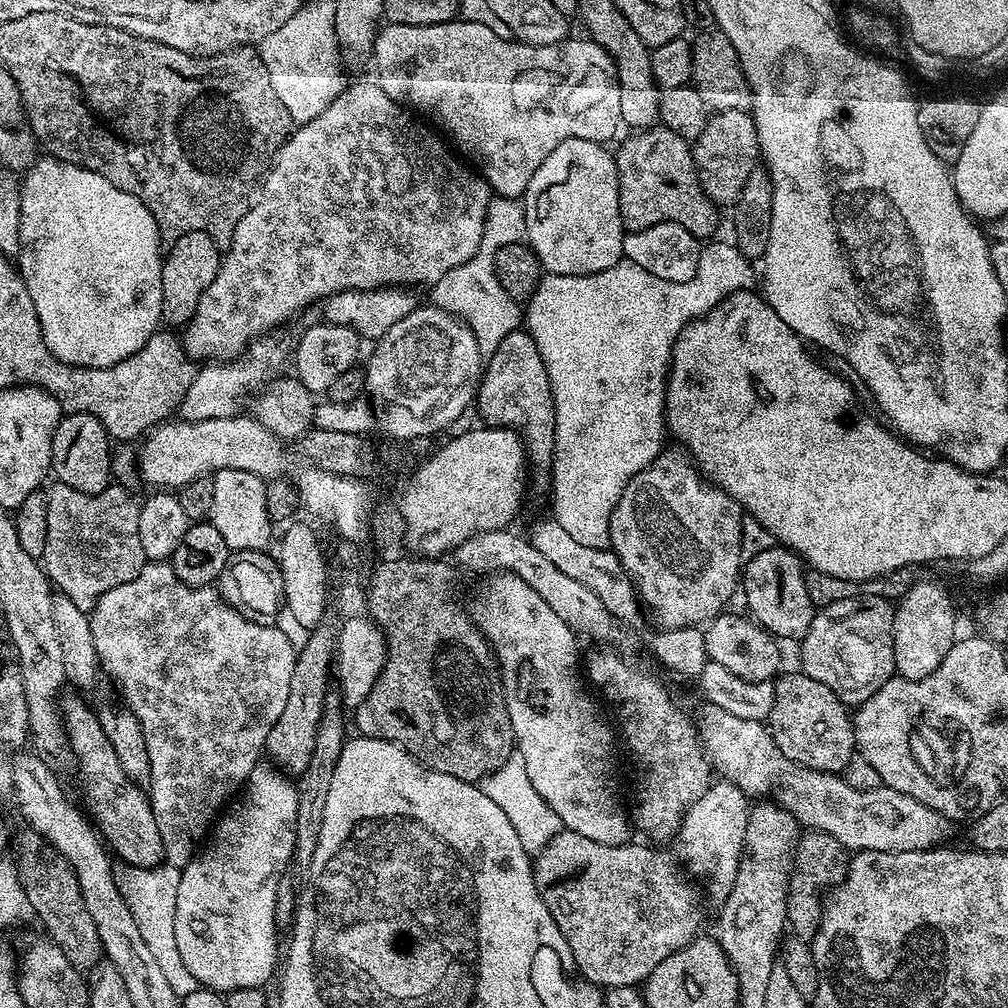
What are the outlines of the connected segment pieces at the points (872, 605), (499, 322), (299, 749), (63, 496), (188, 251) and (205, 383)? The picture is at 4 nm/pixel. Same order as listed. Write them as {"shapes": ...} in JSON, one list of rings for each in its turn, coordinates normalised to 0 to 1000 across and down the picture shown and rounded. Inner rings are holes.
{"shapes":[[[[851,590],[816,600],[807,610],[804,625],[793,636],[793,662],[798,670],[815,677],[815,681],[823,681],[838,700],[859,697],[888,668],[885,626],[889,605],[886,596],[878,591]]],[[[489,193],[485,206],[480,210],[481,226],[476,246],[462,260],[450,264],[433,282],[428,283],[428,305],[437,306],[453,313],[466,327],[474,347],[481,354],[488,353],[494,347],[494,339],[502,331],[513,328],[518,321],[517,303],[498,286],[491,272],[491,253],[494,248],[512,239],[523,239],[522,208],[519,201],[510,194]]],[[[316,621],[309,624],[307,637],[295,646],[292,657],[292,669],[288,672],[288,688],[284,692],[284,701],[280,703],[280,709],[276,716],[268,724],[262,741],[271,759],[277,760],[283,767],[299,768],[308,759],[309,749],[312,747],[313,732],[314,731],[316,716],[321,710],[323,697],[321,688],[325,683],[325,671],[327,675],[327,662],[331,655],[334,628]]],[[[59,478],[53,479],[53,483],[47,485],[47,536],[46,546],[42,553],[42,563],[49,572],[49,576],[64,591],[67,591],[74,599],[74,601],[82,607],[90,608],[95,601],[95,594],[103,588],[107,588],[114,581],[119,581],[122,577],[129,577],[129,574],[135,573],[143,561],[147,558],[144,546],[141,543],[141,538],[138,535],[138,519],[137,510],[139,503],[136,496],[134,497],[126,488],[124,483],[117,480],[110,480],[104,487],[97,491],[81,490],[80,487],[73,486],[72,483],[65,482]]],[[[186,230],[174,235],[170,240],[171,247],[168,250],[166,247],[161,258],[161,312],[159,315],[164,322],[183,323],[189,317],[192,308],[196,308],[196,300],[204,284],[212,280],[218,267],[220,248],[214,243],[213,237],[202,230]]],[[[262,339],[251,340],[248,351],[243,351],[235,356],[203,360],[195,368],[192,379],[188,381],[188,387],[185,387],[185,391],[181,395],[177,406],[178,416],[192,421],[204,419],[208,415],[224,415],[235,412],[239,408],[238,400],[241,399],[242,393],[248,392],[249,389],[257,390],[271,376],[270,345],[266,341],[258,340]]]]}

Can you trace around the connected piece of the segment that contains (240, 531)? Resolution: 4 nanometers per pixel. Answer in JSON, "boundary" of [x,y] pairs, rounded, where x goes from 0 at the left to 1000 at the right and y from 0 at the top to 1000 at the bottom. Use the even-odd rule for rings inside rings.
{"boundary":[[[220,466],[210,472],[212,478],[212,506],[208,518],[220,530],[224,542],[231,549],[257,548],[265,545],[270,536],[272,517],[266,508],[264,490],[266,482],[263,473],[253,472],[244,466]]]}

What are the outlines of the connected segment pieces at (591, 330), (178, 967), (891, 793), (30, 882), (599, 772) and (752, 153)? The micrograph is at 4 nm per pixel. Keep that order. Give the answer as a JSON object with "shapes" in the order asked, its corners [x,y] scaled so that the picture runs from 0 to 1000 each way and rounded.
{"shapes":[[[[713,238],[706,240],[711,240],[711,242],[703,241],[701,244],[695,245],[692,268],[688,268],[688,276],[685,276],[685,280],[661,280],[661,276],[649,276],[649,272],[637,268],[637,264],[629,264],[629,260],[616,257],[615,261],[610,262],[605,268],[597,268],[593,272],[585,274],[537,273],[528,294],[522,299],[522,328],[534,343],[534,351],[538,351],[542,371],[546,375],[548,394],[550,395],[550,411],[552,412],[552,448],[548,452],[548,467],[546,469],[547,511],[554,518],[554,522],[558,522],[558,526],[562,526],[562,530],[565,530],[565,534],[569,534],[569,538],[577,538],[577,542],[597,544],[604,539],[605,514],[609,510],[609,502],[613,498],[617,486],[621,486],[621,482],[625,478],[625,474],[629,474],[629,470],[633,470],[639,464],[646,462],[657,447],[655,439],[658,438],[659,433],[661,434],[659,387],[667,356],[667,344],[673,331],[686,317],[690,317],[693,313],[698,313],[704,308],[708,308],[724,292],[747,285],[747,263],[730,247],[729,241],[722,239],[721,242],[720,239]]],[[[123,859],[115,865],[115,878],[119,881],[119,887],[125,899],[129,901],[129,907],[133,907],[133,915],[137,917],[137,923],[141,923],[141,931],[145,931],[145,938],[157,950],[157,959],[161,961],[162,968],[169,973],[173,986],[185,989],[194,983],[196,977],[192,966],[185,960],[185,954],[181,954],[181,946],[177,944],[177,934],[173,931],[173,903],[177,899],[177,875],[179,874],[179,862],[170,859],[156,859],[146,861],[140,859]]],[[[702,698],[692,710],[692,729],[694,740],[702,751],[707,763],[717,773],[725,778],[731,778],[744,792],[762,792],[767,786],[769,797],[779,802],[784,809],[794,814],[799,822],[818,825],[831,835],[837,837],[838,842],[871,843],[872,845],[920,845],[922,841],[936,838],[944,829],[945,814],[937,810],[931,804],[911,796],[903,788],[895,788],[886,782],[876,780],[867,784],[847,784],[832,769],[824,766],[812,766],[809,762],[799,762],[796,758],[790,758],[776,748],[776,744],[770,738],[765,725],[755,715],[744,712],[732,712],[729,708],[722,708],[712,700]]],[[[24,823],[20,830],[16,833],[16,849],[14,848],[14,856],[16,866],[20,868],[20,878],[24,880],[24,886],[28,892],[29,902],[38,912],[44,916],[47,928],[53,937],[57,937],[62,946],[65,946],[65,954],[69,954],[69,958],[73,962],[84,966],[90,965],[95,957],[100,955],[103,948],[103,939],[97,931],[97,919],[93,919],[93,911],[89,911],[89,903],[85,901],[85,895],[81,893],[81,879],[77,879],[77,871],[75,865],[69,859],[69,855],[65,850],[44,833],[39,826],[33,823]]],[[[500,567],[485,575],[468,603],[466,599],[466,609],[488,641],[500,678],[510,738],[522,756],[526,776],[563,824],[598,837],[624,836],[625,806],[615,799],[615,782],[607,771],[613,730],[587,695],[577,666],[577,647],[575,651],[571,640],[572,628],[518,573]]],[[[720,109],[703,114],[699,128],[686,144],[687,159],[698,190],[712,204],[729,203],[736,192],[740,179],[755,162],[752,129],[743,112],[736,109]]]]}

